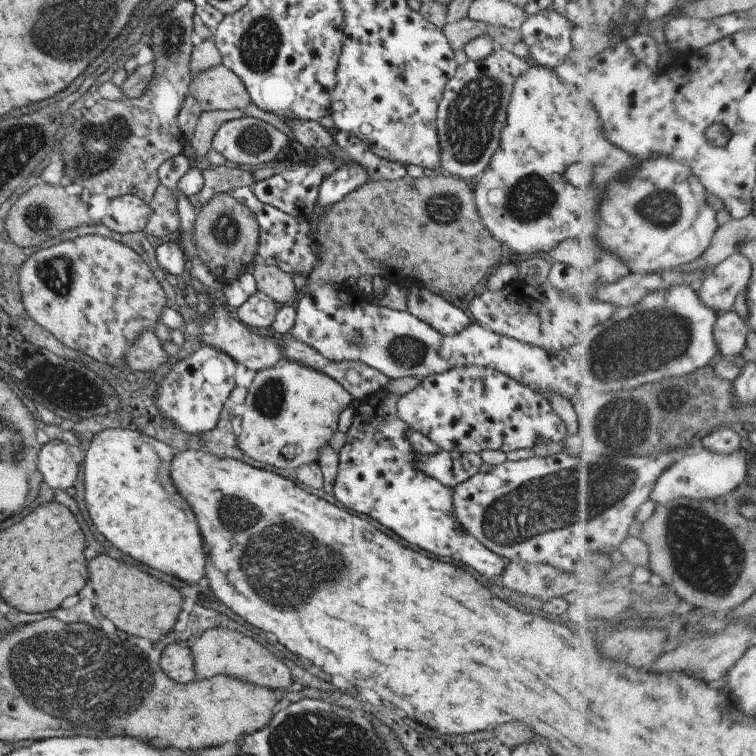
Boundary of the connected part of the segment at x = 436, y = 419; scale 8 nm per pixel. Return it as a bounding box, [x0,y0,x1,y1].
[397,367,568,454]

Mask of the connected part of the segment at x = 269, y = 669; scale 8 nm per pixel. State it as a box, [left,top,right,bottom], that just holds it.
[189,626,290,690]

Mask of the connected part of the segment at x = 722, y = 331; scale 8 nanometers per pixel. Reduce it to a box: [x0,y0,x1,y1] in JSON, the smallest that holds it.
[715,311,750,359]

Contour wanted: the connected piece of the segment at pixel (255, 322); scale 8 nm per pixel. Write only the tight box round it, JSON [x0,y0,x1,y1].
[235,291,279,328]

